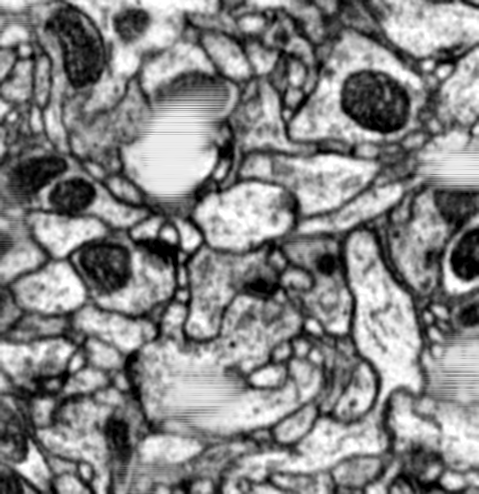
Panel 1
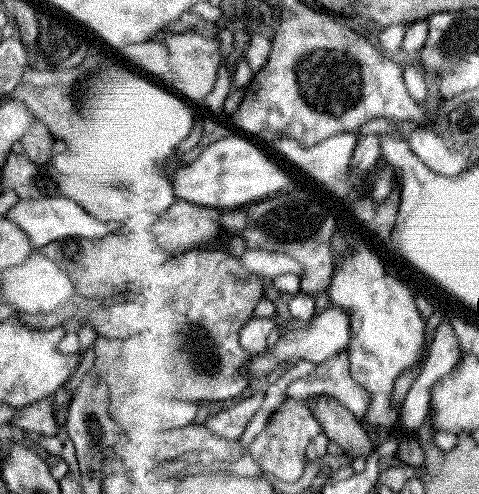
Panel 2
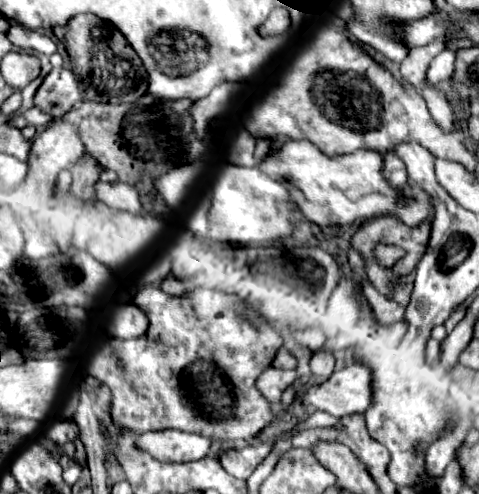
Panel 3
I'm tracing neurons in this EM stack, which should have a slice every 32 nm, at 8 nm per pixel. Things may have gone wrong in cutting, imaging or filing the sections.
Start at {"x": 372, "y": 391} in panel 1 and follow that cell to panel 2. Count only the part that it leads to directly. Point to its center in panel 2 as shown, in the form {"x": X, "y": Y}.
{"x": 332, "y": 378}

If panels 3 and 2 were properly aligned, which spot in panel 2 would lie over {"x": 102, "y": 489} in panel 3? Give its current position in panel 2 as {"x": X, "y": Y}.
{"x": 92, "y": 483}

